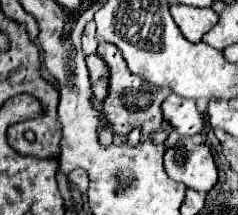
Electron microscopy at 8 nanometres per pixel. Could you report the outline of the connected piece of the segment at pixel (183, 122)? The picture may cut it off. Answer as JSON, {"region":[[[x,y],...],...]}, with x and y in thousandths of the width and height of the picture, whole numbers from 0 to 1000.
{"region":[[[718,437],[685,474],[685,540],[752,633],[811,633],[861,595],[861,549],[836,530],[811,465]]]}

